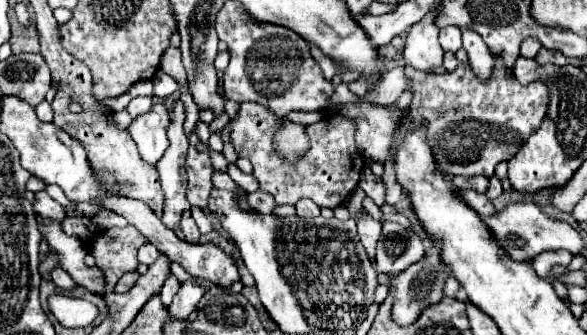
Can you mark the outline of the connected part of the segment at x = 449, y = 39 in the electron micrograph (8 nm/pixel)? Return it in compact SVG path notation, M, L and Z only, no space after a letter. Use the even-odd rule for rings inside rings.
M456 27L440 29L440 45L442 45L444 51L452 51L452 53L456 53L456 51L462 47L460 29L456 29Z

